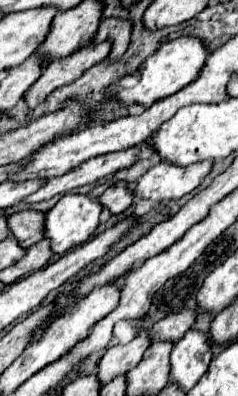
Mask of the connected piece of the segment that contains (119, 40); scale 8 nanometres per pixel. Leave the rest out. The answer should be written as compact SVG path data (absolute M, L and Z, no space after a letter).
M105 18L105 20L101 20L99 30L91 44L111 40L111 54L107 56L107 60L113 62L113 60L121 58L121 54L125 54L125 50L129 46L129 38L131 38L131 24L127 20Z

